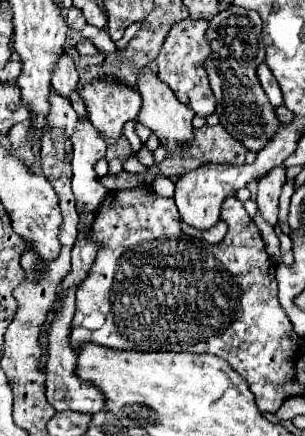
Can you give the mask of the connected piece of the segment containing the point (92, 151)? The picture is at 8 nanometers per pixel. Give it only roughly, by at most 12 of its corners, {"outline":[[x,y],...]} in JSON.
{"outline":[[87,115],[73,143],[73,193],[79,209],[95,213],[107,195],[95,163],[107,143]]}

